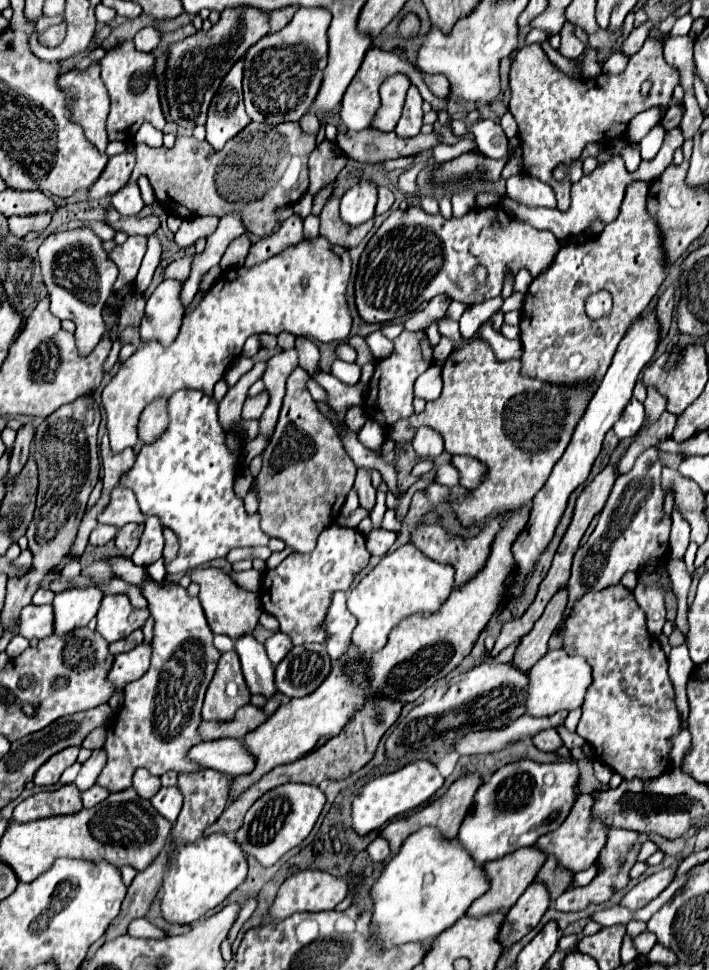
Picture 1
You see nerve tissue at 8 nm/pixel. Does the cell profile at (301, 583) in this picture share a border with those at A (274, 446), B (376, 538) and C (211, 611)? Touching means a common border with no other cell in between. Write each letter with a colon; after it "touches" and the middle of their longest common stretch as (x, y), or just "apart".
A: touches (316, 541)
B: touches (366, 546)
C: touches (260, 602)

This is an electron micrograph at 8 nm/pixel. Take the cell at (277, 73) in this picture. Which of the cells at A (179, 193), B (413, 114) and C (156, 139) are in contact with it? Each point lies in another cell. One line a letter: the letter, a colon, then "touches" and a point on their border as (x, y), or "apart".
A: touches (273, 124)
B: apart
C: apart

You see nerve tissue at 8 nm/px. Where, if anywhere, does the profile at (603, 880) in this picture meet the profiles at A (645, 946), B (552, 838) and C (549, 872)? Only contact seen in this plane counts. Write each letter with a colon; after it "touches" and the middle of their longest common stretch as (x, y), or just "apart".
A: apart
B: touches (605, 845)
C: touches (562, 893)

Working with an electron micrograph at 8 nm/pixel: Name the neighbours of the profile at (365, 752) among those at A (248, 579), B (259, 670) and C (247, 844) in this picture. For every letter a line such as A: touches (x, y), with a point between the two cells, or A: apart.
A: apart
B: apart
C: touches (268, 791)

